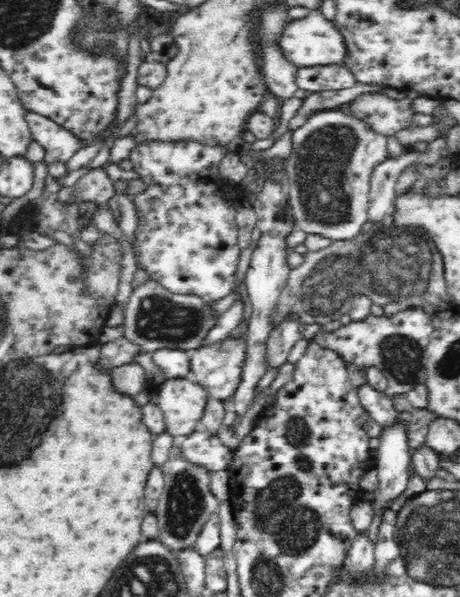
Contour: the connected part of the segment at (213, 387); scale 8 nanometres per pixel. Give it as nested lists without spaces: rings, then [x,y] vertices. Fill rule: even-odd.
[[[243,339],[229,341],[228,345],[221,346],[221,343],[211,346],[197,347],[189,356],[189,376],[207,391],[213,398],[223,400],[229,398],[229,394],[236,390],[241,372],[241,358],[243,355]]]

